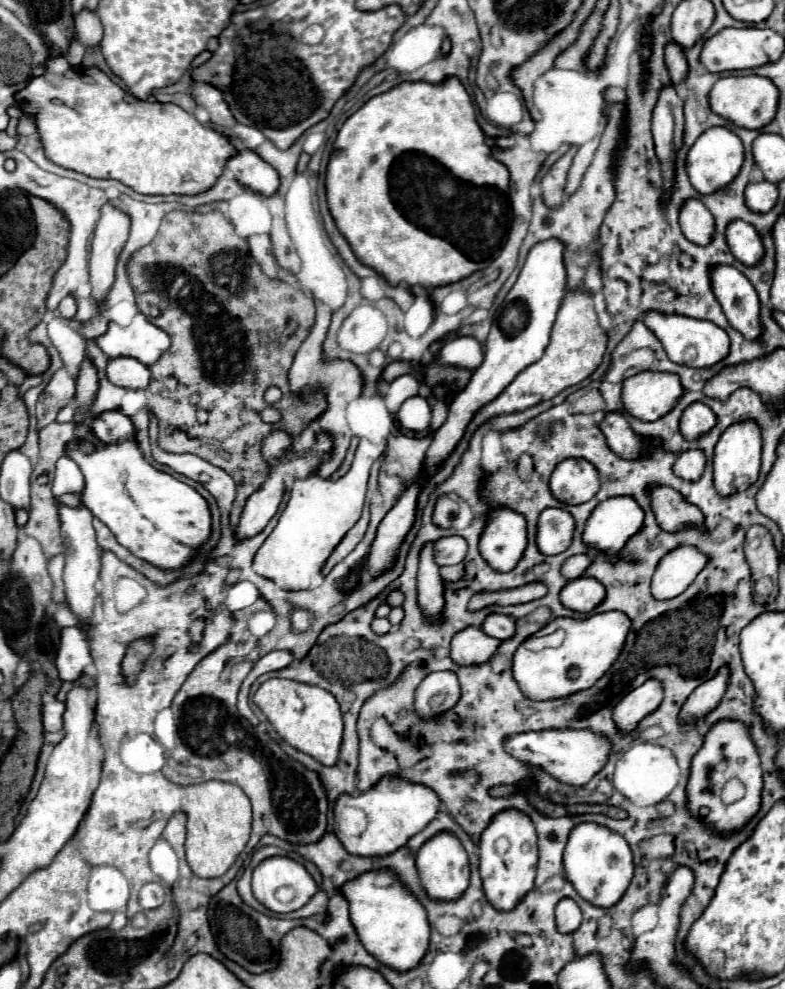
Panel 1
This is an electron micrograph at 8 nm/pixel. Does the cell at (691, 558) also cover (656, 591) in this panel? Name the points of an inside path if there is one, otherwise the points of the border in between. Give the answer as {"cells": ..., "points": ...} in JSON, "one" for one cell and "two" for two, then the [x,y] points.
{"cells":"one","points":[[674,574]]}

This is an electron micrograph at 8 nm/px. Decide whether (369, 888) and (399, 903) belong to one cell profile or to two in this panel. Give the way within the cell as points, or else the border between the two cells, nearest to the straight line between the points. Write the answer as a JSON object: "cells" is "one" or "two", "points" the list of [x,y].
{"cells":"one","points":[[382,897]]}

